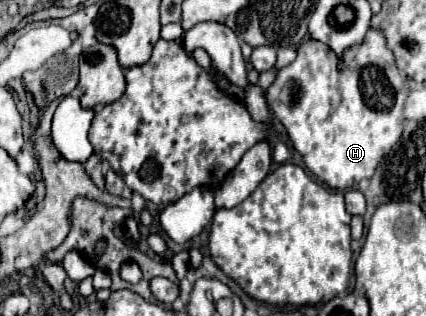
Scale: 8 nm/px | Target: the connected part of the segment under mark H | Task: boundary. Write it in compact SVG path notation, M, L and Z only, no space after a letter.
M374 28L368 30L362 44L346 48L342 58L338 58L334 50L330 50L326 44L318 40L302 42L296 48L296 52L296 60L290 66L282 68L276 80L266 90L268 106L286 128L292 146L302 154L306 168L330 188L350 190L360 180L372 178L378 164L400 140L404 130L402 110L408 96L406 78L396 68L394 54L386 46L384 34Z

